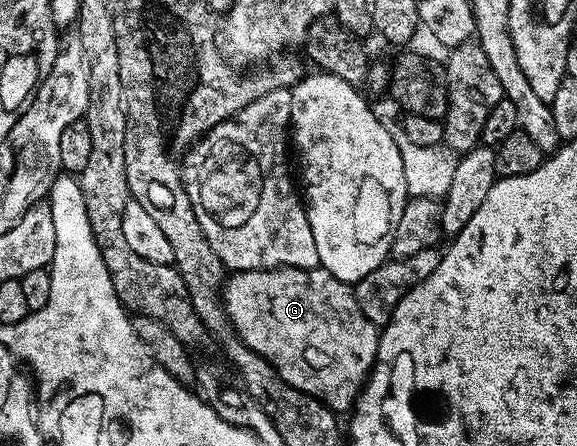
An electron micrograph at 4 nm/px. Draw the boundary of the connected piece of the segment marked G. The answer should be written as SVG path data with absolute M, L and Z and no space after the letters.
M263 268L257 272L232 272L222 289L224 308L236 335L256 351L295 390L304 391L333 410L353 407L378 354L379 327L362 314L353 285L343 284L325 268Z

